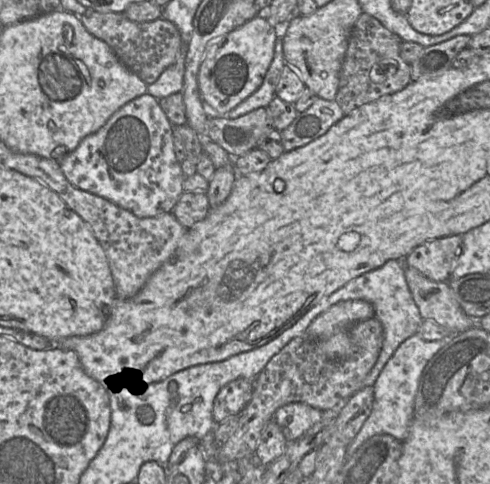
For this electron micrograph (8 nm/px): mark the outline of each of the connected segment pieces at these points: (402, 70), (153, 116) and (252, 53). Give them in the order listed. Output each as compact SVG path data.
M362 13L356 21L342 63L335 102L345 115L382 96L404 89L411 81L411 67L400 56L403 40L373 16Z
M145 93L142 96L139 96L134 100L128 102L118 111L116 111L110 117L107 123L98 131L89 134L85 138L83 138L75 150L68 153L59 160L59 164L65 177L73 186L81 190L101 196L105 199L108 199L109 201L115 203L119 207L130 211L139 218L154 217L166 212L171 212L175 204L177 203L179 197L184 192L183 182L185 176L182 173L181 163L178 162L176 158L173 139L174 139L174 126L172 125L172 123L162 110L162 108L160 107L158 99L156 99L152 95Z
M258 14L209 45L199 69L198 85L211 113L225 116L261 86L274 57L276 39L276 27L264 14Z

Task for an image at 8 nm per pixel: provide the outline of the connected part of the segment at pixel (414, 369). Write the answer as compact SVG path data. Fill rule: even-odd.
M419 333L400 344L387 361L374 384L372 411L354 440L347 446L346 459L352 456L369 438L379 434L389 434L404 442L413 421L415 398L422 373L432 357L447 343L447 339L428 341Z

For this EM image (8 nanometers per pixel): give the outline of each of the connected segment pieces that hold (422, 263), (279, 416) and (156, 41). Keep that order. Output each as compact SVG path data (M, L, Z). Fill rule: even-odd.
M450 235L422 243L413 249L402 263L433 281L449 282L461 251L462 236Z
M292 402L275 411L273 420L281 428L286 441L293 442L303 436L321 420L321 410L302 402Z
M87 11L78 17L89 33L106 42L118 59L147 85L154 83L163 71L175 62L179 54L181 34L172 22L162 17L154 21L134 22L124 13L96 11Z

